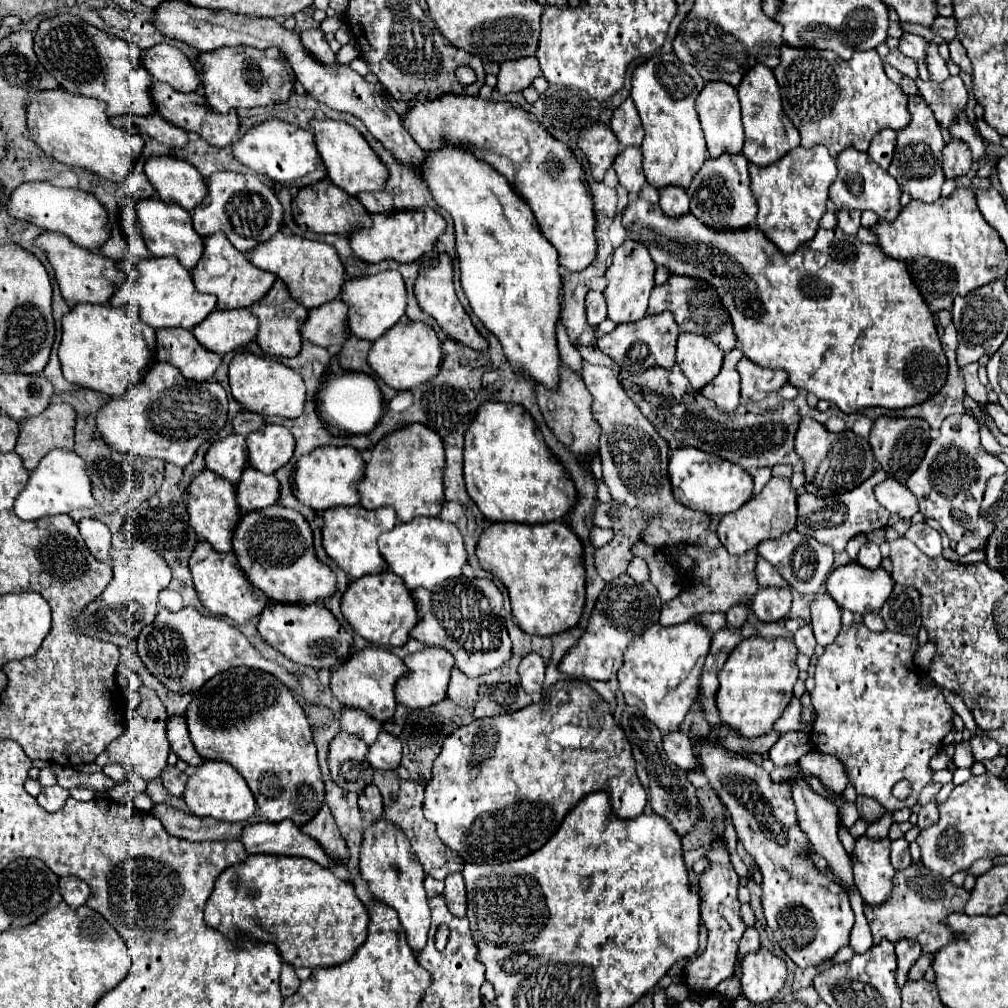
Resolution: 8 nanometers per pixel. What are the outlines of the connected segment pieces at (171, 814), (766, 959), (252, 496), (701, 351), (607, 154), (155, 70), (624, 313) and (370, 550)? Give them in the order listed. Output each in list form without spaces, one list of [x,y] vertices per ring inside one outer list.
[[[157,803],[151,809],[167,833],[189,841],[221,841],[235,835],[235,827],[243,823],[215,823],[215,819],[199,819],[197,815],[183,813],[167,803]]]
[[[759,947],[757,953],[747,953],[741,965],[743,993],[755,1005],[771,1001],[785,983],[787,977],[785,961],[765,947]]]
[[[247,467],[235,487],[235,499],[241,511],[259,511],[275,505],[279,499],[279,481],[275,475],[263,475]]]
[[[681,333],[677,341],[677,365],[693,385],[703,389],[711,379],[719,375],[723,351],[711,343],[711,339],[695,333]]]
[[[593,123],[589,129],[581,131],[577,147],[585,153],[595,181],[603,181],[605,171],[613,165],[619,155],[619,141],[613,131],[603,123]]]
[[[153,45],[141,53],[141,63],[157,81],[165,81],[177,91],[191,93],[199,89],[199,77],[191,61],[173,45]]]
[[[627,239],[621,247],[615,249],[613,263],[611,263],[611,267],[607,267],[605,277],[609,281],[609,285],[605,289],[609,319],[615,323],[643,319],[647,315],[647,301],[651,295],[651,289],[655,287],[655,263],[653,263],[647,247],[643,247],[637,241]]]
[[[361,505],[351,507],[331,507],[323,511],[323,549],[325,553],[347,573],[351,579],[359,579],[363,575],[379,573],[387,569],[387,563],[383,563],[379,549],[377,549],[377,537],[385,531],[391,531],[397,525],[395,511],[389,507],[383,507],[381,511],[367,511]]]

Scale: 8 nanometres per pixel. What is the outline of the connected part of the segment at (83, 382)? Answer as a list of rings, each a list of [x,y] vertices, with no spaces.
[[[75,305],[63,317],[63,337],[59,361],[63,377],[79,387],[119,397],[143,377],[151,365],[155,349],[155,329],[141,321],[139,307],[111,305]]]

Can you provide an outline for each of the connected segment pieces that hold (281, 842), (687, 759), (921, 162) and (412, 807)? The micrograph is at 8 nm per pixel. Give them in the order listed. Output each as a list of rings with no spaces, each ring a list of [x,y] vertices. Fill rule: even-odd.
[[[259,821],[247,825],[241,831],[241,843],[247,855],[253,853],[271,853],[271,855],[291,855],[291,857],[307,857],[319,865],[329,867],[331,859],[327,853],[315,843],[307,839],[293,823],[267,823]]]
[[[673,731],[663,735],[663,749],[669,757],[669,761],[673,761],[677,767],[681,769],[693,769],[695,763],[695,751],[691,751],[691,739],[681,733],[681,731]]]
[[[911,95],[907,101],[907,109],[911,113],[911,123],[907,127],[903,127],[897,133],[897,145],[895,145],[895,155],[891,161],[891,167],[887,169],[899,183],[901,191],[909,193],[911,197],[921,197],[923,191],[929,197],[937,197],[941,193],[941,185],[943,185],[943,175],[939,173],[939,159],[941,159],[941,149],[943,149],[943,137],[941,137],[941,129],[939,123],[935,121],[935,117],[931,115],[931,109],[927,107],[927,103],[917,97]]]
[[[375,771],[373,779],[383,795],[383,803],[385,803],[383,817],[403,829],[403,833],[411,841],[411,847],[417,853],[425,873],[431,875],[433,879],[445,879],[449,873],[463,871],[463,859],[459,859],[459,855],[455,855],[453,851],[447,851],[447,847],[443,847],[443,843],[439,843],[439,837],[435,835],[435,825],[423,817],[423,791],[425,791],[423,785],[401,779],[397,771]]]

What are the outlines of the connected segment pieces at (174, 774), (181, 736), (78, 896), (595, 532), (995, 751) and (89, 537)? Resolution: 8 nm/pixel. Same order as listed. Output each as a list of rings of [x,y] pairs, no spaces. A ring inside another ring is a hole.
[[[165,769],[165,771],[161,773],[161,779],[163,779],[165,789],[167,789],[169,793],[173,793],[173,795],[179,797],[179,795],[183,793],[185,783],[187,783],[187,773],[181,773],[181,771],[177,771],[177,769]]]
[[[167,715],[167,739],[171,743],[171,751],[183,759],[187,765],[197,767],[203,757],[197,755],[191,739],[189,739],[189,731],[187,731],[187,721],[183,715]]]
[[[63,877],[63,879],[59,879],[59,891],[61,891],[63,901],[73,909],[85,905],[85,901],[89,897],[89,887],[79,877]]]
[[[594,527],[590,532],[590,540],[596,548],[609,543],[611,539],[613,539],[613,531],[611,529]]]
[[[973,735],[969,739],[971,743],[971,753],[975,757],[975,761],[985,761],[985,759],[993,759],[999,755],[999,743],[993,739],[985,739],[981,735]]]
[[[81,519],[79,521],[79,529],[81,529],[81,537],[85,539],[91,555],[95,559],[99,559],[101,563],[111,563],[111,555],[109,555],[109,547],[111,547],[111,531],[107,529],[105,523],[101,523],[99,519]]]

